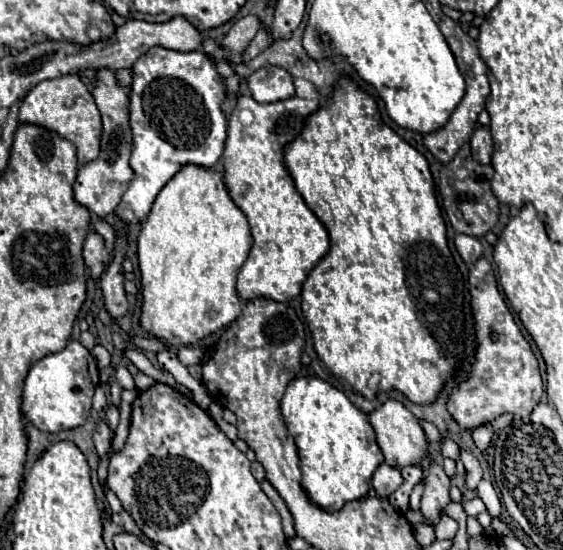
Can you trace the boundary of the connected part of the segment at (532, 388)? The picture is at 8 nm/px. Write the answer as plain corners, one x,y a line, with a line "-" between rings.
480,258
470,270
470,294
472,310
476,324
476,362
472,364
472,374
448,398
448,410
464,430
474,430
482,424
496,420
500,414
516,414
528,418
532,408
540,402
542,396
542,378
538,362
530,344
524,340
520,328
516,326
504,298
498,292
496,276
486,258

